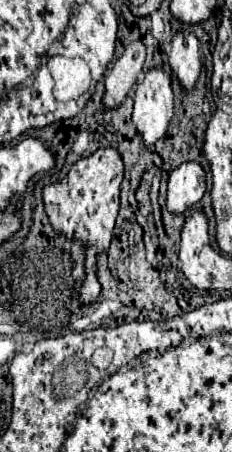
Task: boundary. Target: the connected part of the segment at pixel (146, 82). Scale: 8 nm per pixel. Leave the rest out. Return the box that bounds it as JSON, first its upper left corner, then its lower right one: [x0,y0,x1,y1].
[132,69,174,145]

